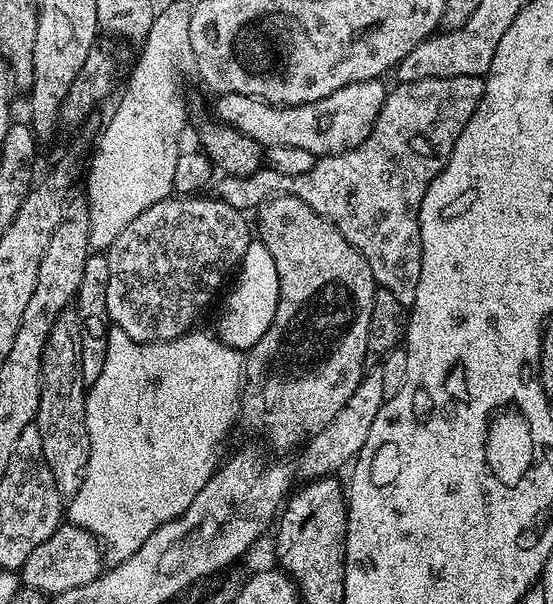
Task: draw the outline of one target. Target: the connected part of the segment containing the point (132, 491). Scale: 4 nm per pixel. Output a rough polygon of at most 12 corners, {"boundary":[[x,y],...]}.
{"boundary":[[108,332],[64,514],[111,563],[196,500],[240,418],[213,333]]}

